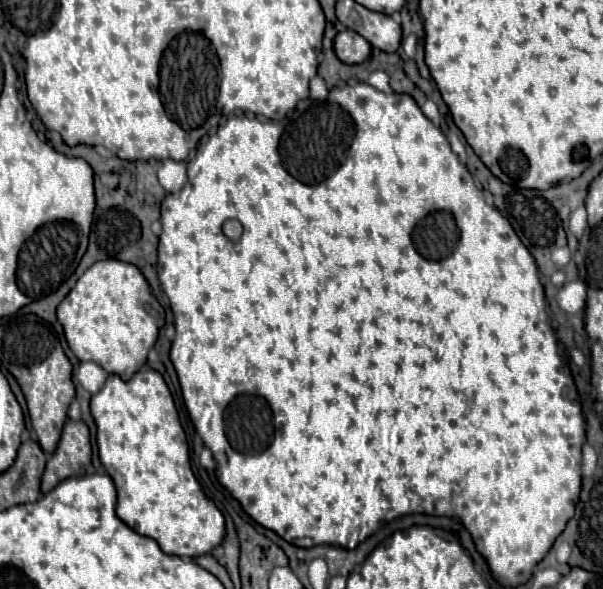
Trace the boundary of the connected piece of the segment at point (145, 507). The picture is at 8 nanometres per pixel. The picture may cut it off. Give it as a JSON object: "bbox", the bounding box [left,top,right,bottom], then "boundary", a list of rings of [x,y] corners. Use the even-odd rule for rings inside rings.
{"bbox":[90,368,226,557],"boundary":[[[151,368],[140,370],[132,381],[122,381],[118,375],[110,375],[106,385],[92,397],[90,411],[98,427],[96,443],[100,461],[114,479],[118,491],[116,515],[140,535],[152,537],[168,555],[200,557],[218,547],[226,535],[226,519],[214,501],[204,495],[202,485],[192,473],[186,433],[180,425],[178,411],[164,377]]]}

